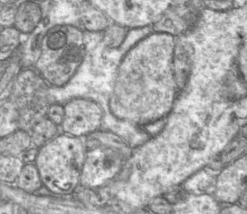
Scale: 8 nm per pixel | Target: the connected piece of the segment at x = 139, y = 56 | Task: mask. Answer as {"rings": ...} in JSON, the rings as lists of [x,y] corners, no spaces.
{"rings":[[[152,32],[125,54],[118,67],[117,78],[109,100],[110,111],[115,117],[144,127],[169,114],[177,95],[173,74],[174,45],[173,35]]]}

